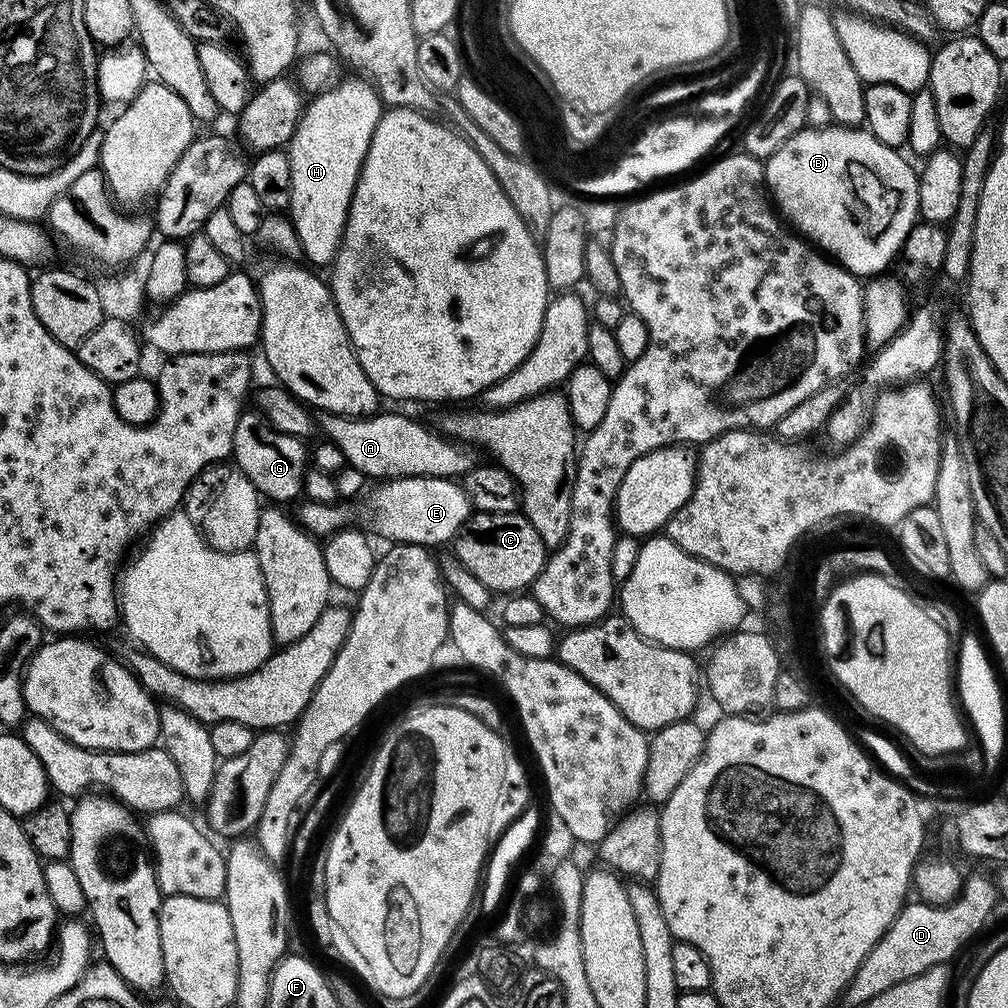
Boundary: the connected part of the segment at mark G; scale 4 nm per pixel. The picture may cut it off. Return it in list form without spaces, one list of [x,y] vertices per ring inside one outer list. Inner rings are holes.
[[[245,411],[234,430],[231,459],[236,467],[242,470],[242,474],[246,474],[246,478],[250,478],[250,482],[255,486],[261,497],[268,499],[269,496],[272,499],[269,501],[272,502],[292,500],[296,495],[299,497],[304,491],[304,473],[310,464],[309,449],[307,447],[304,449],[305,441],[301,437],[280,432],[277,428],[272,427],[267,420],[257,415],[255,411],[252,412]]]

